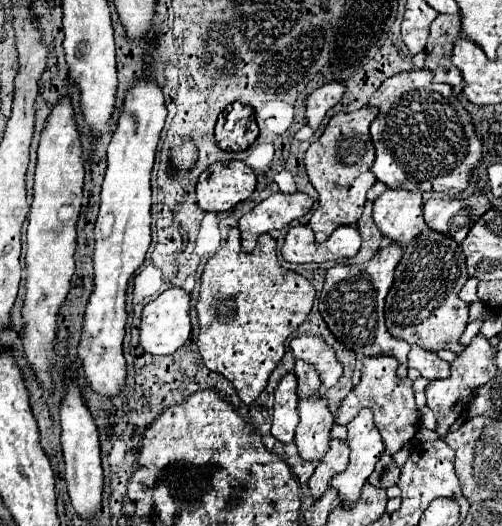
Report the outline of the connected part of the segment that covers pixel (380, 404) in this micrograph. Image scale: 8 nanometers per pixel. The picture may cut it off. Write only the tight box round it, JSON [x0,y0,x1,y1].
[337,355,419,455]

